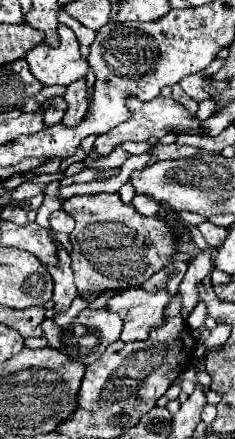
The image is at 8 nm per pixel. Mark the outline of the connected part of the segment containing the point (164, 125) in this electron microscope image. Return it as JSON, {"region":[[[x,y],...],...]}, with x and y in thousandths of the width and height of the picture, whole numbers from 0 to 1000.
{"region":[[[668,219],[660,228],[634,228],[634,232],[600,232],[600,228],[540,228],[540,246],[557,251],[557,269],[489,292],[472,292],[464,301],[451,301],[421,314],[421,323],[404,323],[396,333],[396,346],[404,355],[464,355],[498,333],[515,333],[532,319],[549,323],[609,323],[609,319],[634,319],[634,314],[694,314],[711,301],[728,301],[736,292],[770,292],[770,301],[787,305],[847,305],[855,292],[847,282],[821,282],[821,264],[796,260],[787,246],[770,246],[770,237],[753,237],[736,223],[694,223],[694,219]]]}

